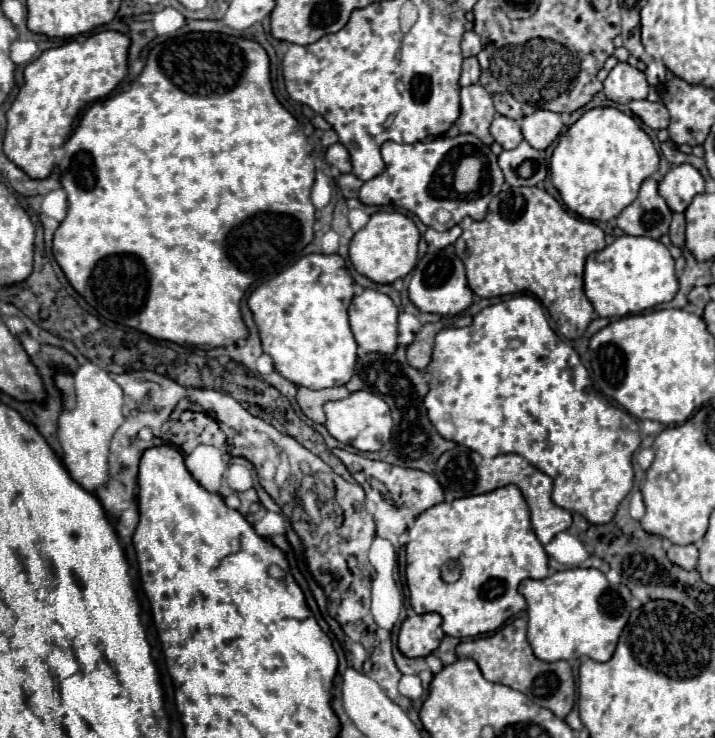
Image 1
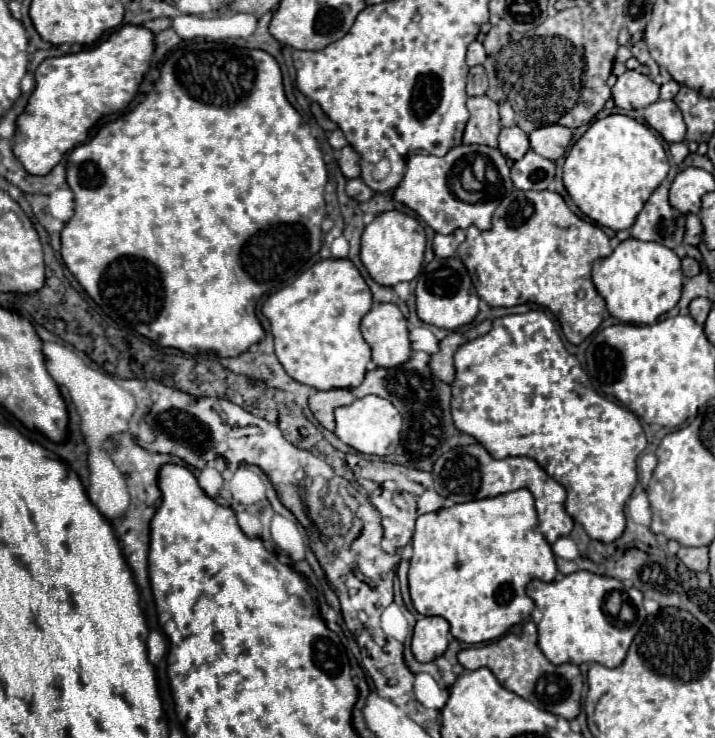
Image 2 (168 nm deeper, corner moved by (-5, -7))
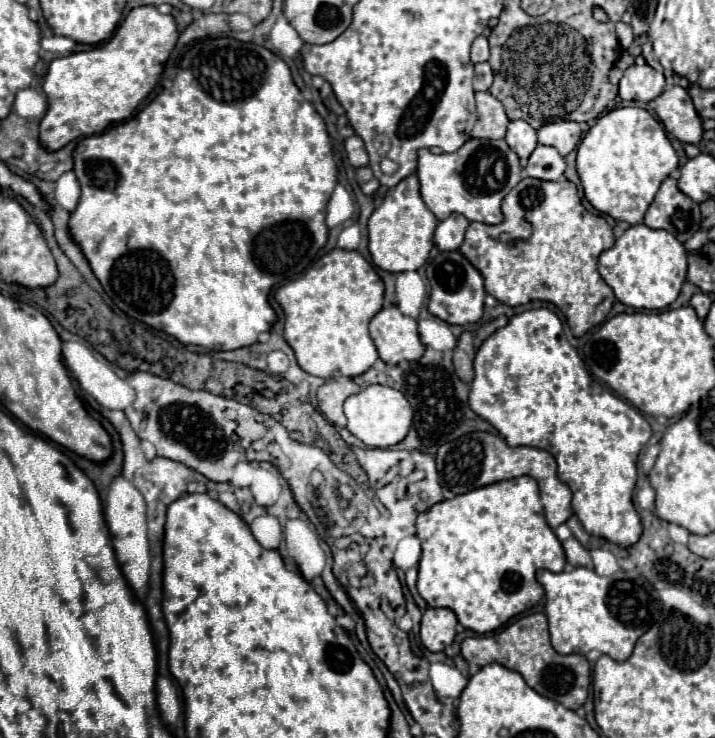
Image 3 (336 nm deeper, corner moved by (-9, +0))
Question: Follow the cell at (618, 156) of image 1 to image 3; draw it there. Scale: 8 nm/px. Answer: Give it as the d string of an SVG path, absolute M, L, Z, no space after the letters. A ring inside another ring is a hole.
M619 107L600 116L578 146L576 170L586 200L602 214L628 224L640 224L660 184L678 168L678 156L664 126L637 107Z

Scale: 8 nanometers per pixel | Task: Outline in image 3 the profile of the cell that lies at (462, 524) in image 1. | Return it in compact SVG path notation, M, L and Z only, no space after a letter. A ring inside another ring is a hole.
M530 476L496 482L452 500L444 500L422 512L416 520L418 540L422 542L422 558L418 564L418 592L432 608L450 608L458 622L478 634L488 634L504 626L510 618L532 610L544 596L536 582L538 570L562 572L566 558L560 540L546 526L544 506L538 482Z

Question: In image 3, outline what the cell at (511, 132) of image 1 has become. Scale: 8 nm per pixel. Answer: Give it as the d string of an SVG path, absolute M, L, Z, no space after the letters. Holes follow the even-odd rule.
M512 120L504 140L518 154L518 158L524 164L536 148L536 130L526 120Z

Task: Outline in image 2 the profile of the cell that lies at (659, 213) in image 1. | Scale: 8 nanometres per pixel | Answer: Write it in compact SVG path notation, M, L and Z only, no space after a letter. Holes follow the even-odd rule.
M664 181L646 201L644 209L640 211L636 223L632 225L632 237L640 241L656 241L670 249L678 247L684 239L684 213L674 209L668 203L668 189L670 183Z

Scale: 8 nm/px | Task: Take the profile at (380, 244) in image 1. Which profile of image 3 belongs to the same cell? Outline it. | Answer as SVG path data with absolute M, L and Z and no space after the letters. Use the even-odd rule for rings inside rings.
M416 174L406 176L398 186L394 186L384 202L372 212L368 222L368 250L374 264L386 272L406 272L418 270L432 250L432 236L436 230L436 216L426 208L420 198L418 177Z

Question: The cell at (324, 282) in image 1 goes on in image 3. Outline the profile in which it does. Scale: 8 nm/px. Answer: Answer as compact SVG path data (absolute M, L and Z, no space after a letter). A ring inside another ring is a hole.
M334 248L332 252L322 256L304 276L278 288L274 298L282 306L286 316L284 340L294 350L296 362L304 372L320 378L338 378L338 376L354 378L364 374L378 360L376 346L368 334L368 322L382 308L384 282L360 252Z

